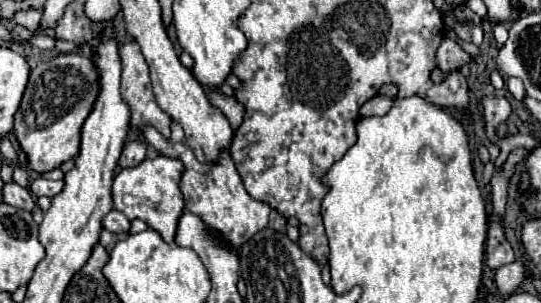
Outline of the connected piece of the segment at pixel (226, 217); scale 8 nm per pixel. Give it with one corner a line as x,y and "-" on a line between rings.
172,121
170,129
172,129
172,135
168,139
164,139
150,125
142,127
142,135
144,135
144,141
148,145
152,145
156,151
160,151
162,155
182,161
184,173
182,173
182,179
180,179
180,191
184,195
186,209
192,211
194,215
200,215
200,219
204,219
204,223
208,223
208,227
212,227
212,231
222,235
222,239
228,241
230,247
238,249
256,231
260,231
268,225
270,205
248,195
248,191
244,189
242,177
240,177
240,173
238,173
228,151
220,151
218,159
212,161
212,163
200,163
196,159
194,151
186,145
186,137
184,137
180,123

